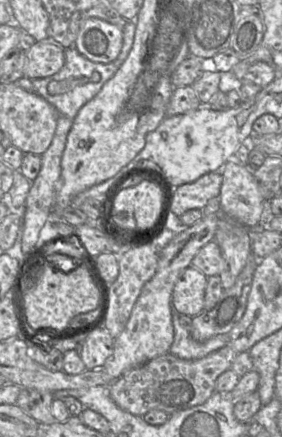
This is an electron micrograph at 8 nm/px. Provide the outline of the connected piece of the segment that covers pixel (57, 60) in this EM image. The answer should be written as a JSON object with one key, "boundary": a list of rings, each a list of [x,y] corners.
{"boundary":[[[49,39],[36,41],[26,51],[24,77],[46,78],[59,72],[65,64],[65,48]]]}

